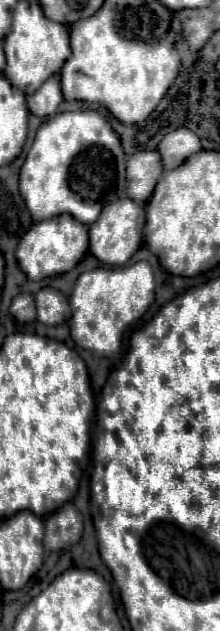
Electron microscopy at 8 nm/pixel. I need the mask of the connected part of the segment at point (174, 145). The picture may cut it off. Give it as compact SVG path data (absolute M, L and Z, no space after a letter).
M178 128L170 134L166 134L162 138L162 142L158 144L158 152L162 156L164 170L178 168L188 156L192 156L200 150L202 150L200 138L188 128Z

